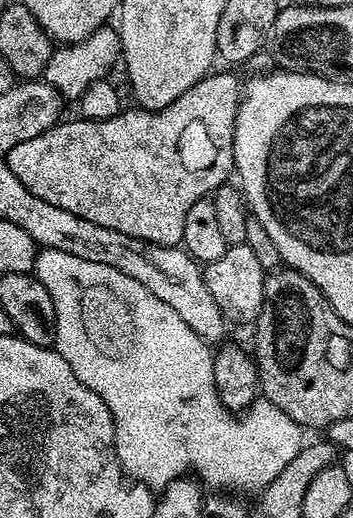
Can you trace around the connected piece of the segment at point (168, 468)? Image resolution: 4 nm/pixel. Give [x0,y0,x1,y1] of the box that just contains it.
[33,248,304,496]

